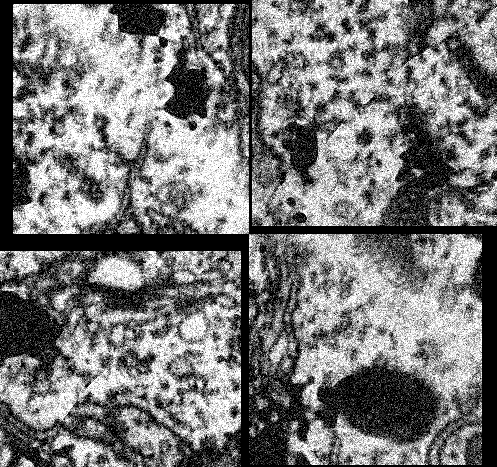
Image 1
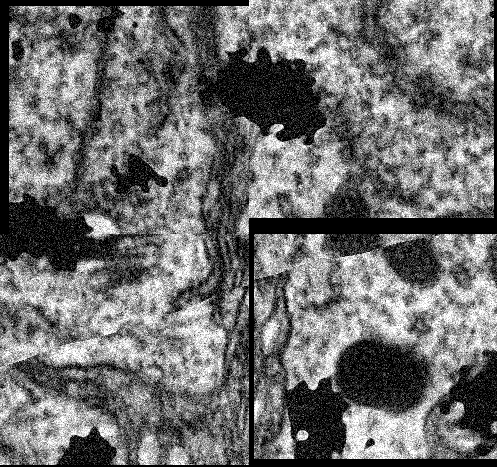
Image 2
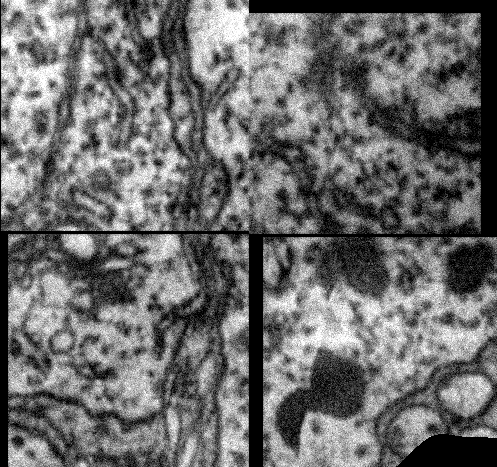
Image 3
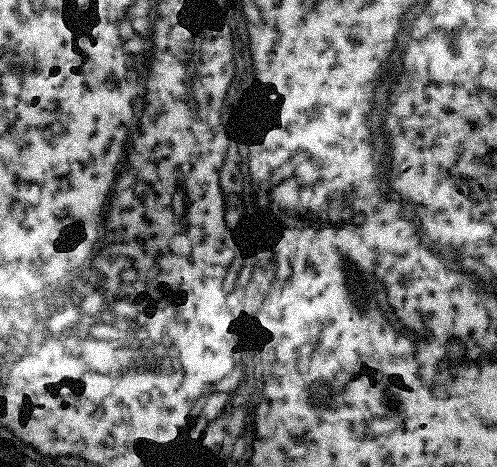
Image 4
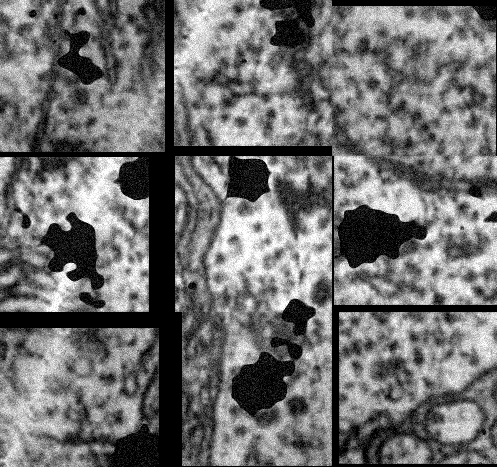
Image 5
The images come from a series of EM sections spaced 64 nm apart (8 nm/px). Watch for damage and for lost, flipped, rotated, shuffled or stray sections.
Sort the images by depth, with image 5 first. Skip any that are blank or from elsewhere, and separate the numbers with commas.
5, 4, 3, 2, 1

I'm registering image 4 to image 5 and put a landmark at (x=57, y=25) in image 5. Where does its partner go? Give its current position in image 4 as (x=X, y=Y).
(x=140, y=60)

